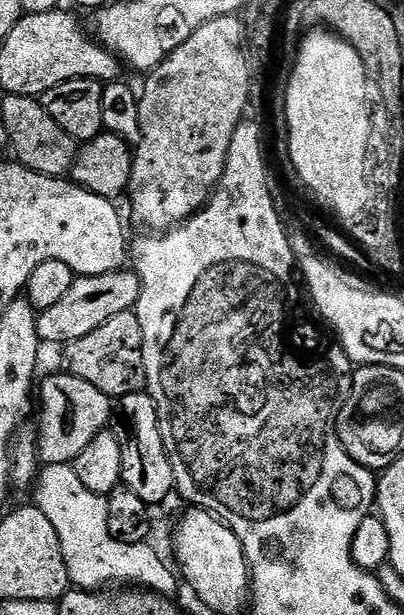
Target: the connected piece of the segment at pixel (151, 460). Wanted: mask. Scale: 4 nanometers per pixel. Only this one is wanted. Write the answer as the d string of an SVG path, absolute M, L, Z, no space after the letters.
M148 391L120 397L115 408L115 431L119 442L119 450L121 451L121 484L126 488L135 490L135 494L139 494L139 498L143 498L143 502L147 502L150 506L157 506L157 504L163 503L169 495L174 495L173 467L165 449L163 434L159 430L157 407Z

